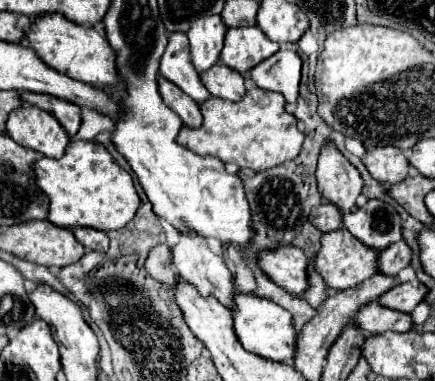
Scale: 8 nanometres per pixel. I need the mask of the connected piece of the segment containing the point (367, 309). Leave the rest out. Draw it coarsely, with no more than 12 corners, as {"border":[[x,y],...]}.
{"border":[[378,302],[362,306],[354,318],[368,334],[414,328],[410,314]]}

